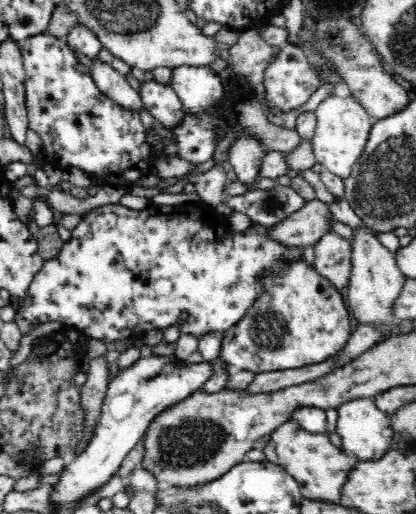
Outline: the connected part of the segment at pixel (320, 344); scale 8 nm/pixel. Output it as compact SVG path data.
M291 260L282 264L275 264L276 276L273 274L261 274L260 281L262 281L262 287L264 292L261 292L253 302L253 305L245 312L245 315L235 325L232 325L227 331L224 331L222 338L220 355L225 358L229 367L232 370L251 371L254 374L260 374L265 372L277 372L284 369L295 369L303 367L304 365L311 365L314 363L321 363L330 357L337 356L346 346L351 333L351 317L349 317L349 311L345 308L345 299L343 295L327 278L321 276L314 266L309 266L304 260Z

